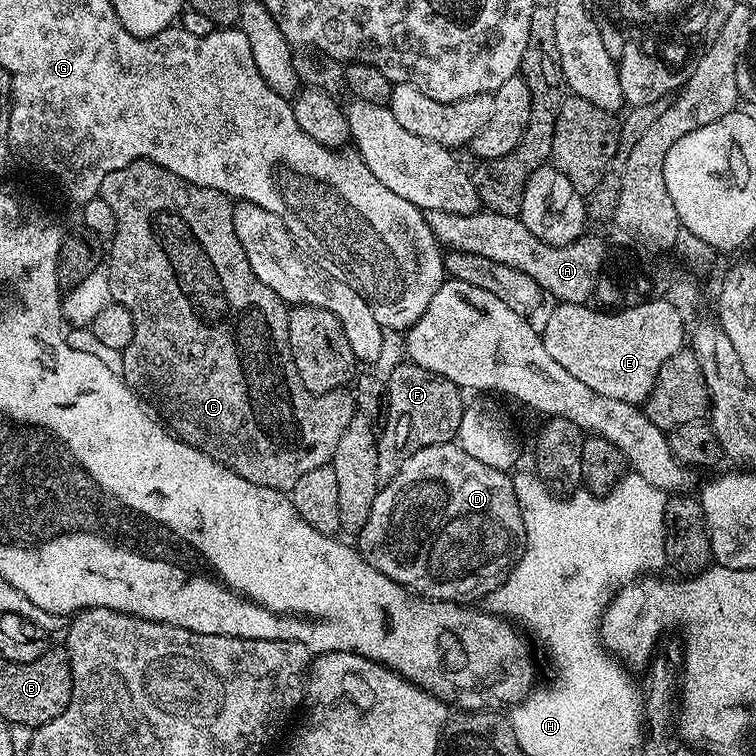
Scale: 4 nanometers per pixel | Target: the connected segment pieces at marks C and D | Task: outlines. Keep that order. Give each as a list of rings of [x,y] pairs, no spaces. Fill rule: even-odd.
[[[136,160],[130,166],[122,166],[122,170],[114,170],[114,174],[106,174],[100,187],[99,199],[104,200],[106,206],[110,206],[110,210],[114,210],[116,219],[116,233],[110,241],[112,249],[109,252],[107,249],[106,252],[110,297],[115,303],[126,306],[126,310],[130,310],[134,318],[134,338],[130,338],[130,346],[126,346],[122,353],[122,375],[125,382],[137,396],[156,403],[155,411],[179,439],[202,450],[234,474],[246,478],[246,482],[254,482],[258,486],[266,486],[270,490],[278,490],[285,494],[291,493],[298,478],[310,474],[310,470],[318,470],[318,466],[331,461],[338,446],[338,438],[342,438],[346,426],[350,426],[352,417],[357,415],[358,409],[351,391],[337,390],[317,394],[302,386],[302,378],[298,378],[298,370],[294,366],[294,358],[288,345],[288,308],[284,301],[278,298],[278,294],[270,290],[270,286],[258,280],[254,270],[250,268],[250,262],[242,250],[242,242],[238,242],[238,234],[234,234],[233,201],[218,190],[186,182],[170,174],[170,170],[149,160]]]
[[[458,442],[427,444],[425,448],[418,448],[404,459],[400,472],[394,474],[394,478],[389,484],[383,485],[376,493],[374,506],[370,506],[370,518],[366,518],[366,526],[362,526],[362,530],[358,534],[358,540],[360,540],[358,551],[366,562],[370,562],[370,566],[374,566],[374,570],[386,574],[386,578],[398,582],[409,592],[414,592],[426,600],[459,601],[471,590],[472,579],[475,576],[480,580],[493,579],[492,581],[495,581],[511,572],[513,566],[520,561],[520,555],[524,553],[524,514],[518,506],[518,498],[512,482],[513,477],[508,472],[494,470],[490,466],[478,462],[478,458],[472,458]]]

